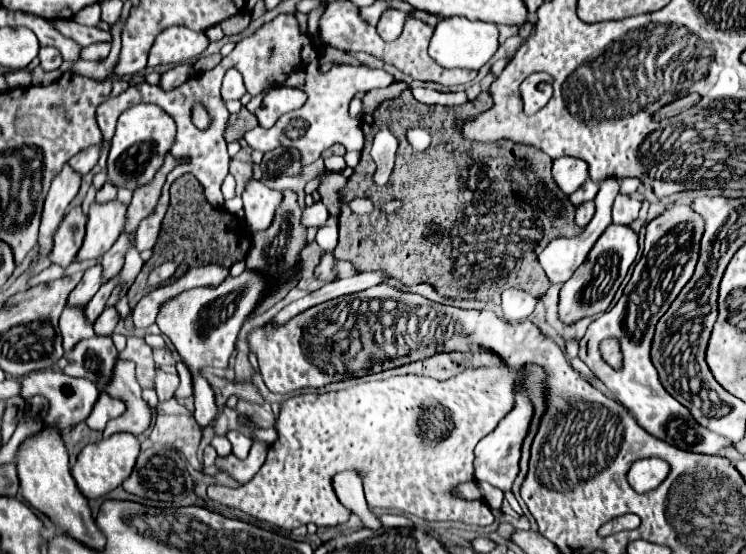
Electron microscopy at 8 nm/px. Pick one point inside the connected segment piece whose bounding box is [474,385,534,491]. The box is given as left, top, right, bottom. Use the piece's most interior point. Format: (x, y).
(497, 454)

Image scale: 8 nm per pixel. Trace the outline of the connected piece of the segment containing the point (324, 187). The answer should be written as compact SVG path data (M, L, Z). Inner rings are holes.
M320 173L318 175L320 185L318 185L318 193L322 203L327 207L330 215L338 216L341 211L342 189L346 185L346 177L342 177L340 173Z

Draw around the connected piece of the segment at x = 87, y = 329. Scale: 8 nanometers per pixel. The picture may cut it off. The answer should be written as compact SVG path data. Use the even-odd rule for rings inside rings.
M68 305L60 315L60 333L64 341L64 349L72 349L80 339L92 337L94 329L88 325L88 319L84 317L84 305Z

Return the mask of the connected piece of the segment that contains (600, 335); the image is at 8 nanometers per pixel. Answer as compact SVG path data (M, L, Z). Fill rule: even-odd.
M688 205L666 209L662 215L658 215L646 225L644 253L640 263L634 269L634 277L626 285L620 301L610 311L606 311L604 315L600 315L596 321L590 323L586 335L580 341L578 357L616 395L616 399L630 409L638 425L644 427L650 435L692 453L716 455L722 447L730 445L730 441L700 427L692 419L690 411L662 387L658 379L658 371L650 361L656 323L668 311L672 303L670 299L674 299L680 293L682 285L690 281L694 265L698 261L698 245L700 245L702 231L704 231L702 217L694 213ZM668 277L674 281L666 281ZM660 281L668 283L668 289L662 291ZM608 337L614 337L620 341L622 355L624 355L624 363L620 369L610 367L600 355L600 343Z

